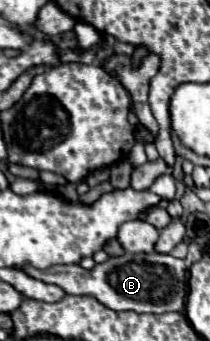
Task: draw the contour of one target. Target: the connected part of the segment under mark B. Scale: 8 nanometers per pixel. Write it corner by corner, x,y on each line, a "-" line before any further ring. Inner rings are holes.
123,254
109,258
103,264
95,264
93,270
85,270
79,264
59,264
47,270
35,270
31,266
25,272
47,284
63,288
67,294
75,296
93,296
103,306
111,310
131,310
143,314
165,314
165,312
183,312
187,296
187,270
191,266
191,256
185,260
173,258
169,254

